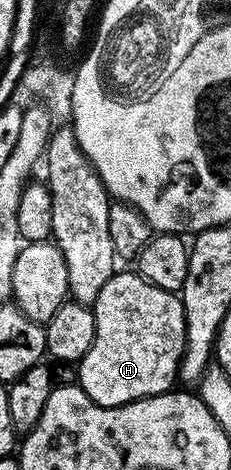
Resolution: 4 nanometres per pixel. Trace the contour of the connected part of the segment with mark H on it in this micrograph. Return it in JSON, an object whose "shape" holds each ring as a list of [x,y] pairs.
{"shape":[[[138,272],[120,273],[113,273],[112,278],[102,284],[102,292],[98,292],[98,300],[94,304],[94,344],[90,344],[90,352],[86,352],[84,359],[78,363],[78,384],[86,396],[99,406],[125,406],[139,398],[169,393],[178,382],[176,373],[186,340],[186,320],[179,297],[173,291],[150,284]]]}

